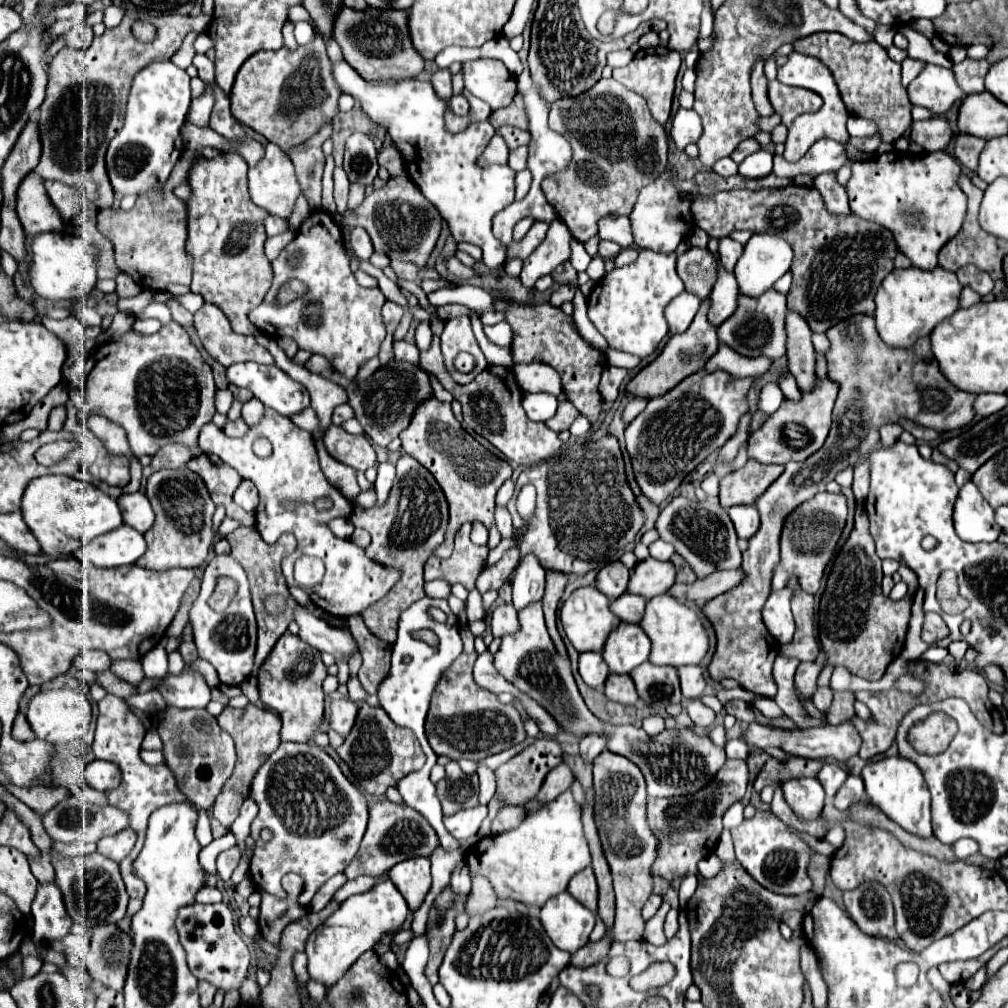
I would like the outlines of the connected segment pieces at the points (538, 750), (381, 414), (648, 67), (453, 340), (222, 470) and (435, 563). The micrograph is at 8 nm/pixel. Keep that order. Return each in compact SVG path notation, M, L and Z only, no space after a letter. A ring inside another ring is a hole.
M538 739L534 741L530 747L526 747L522 753L518 753L516 757L512 757L508 763L500 765L494 773L498 779L498 787L496 791L502 795L506 805L524 805L530 799L534 799L534 795L538 793L546 773L550 769L554 769L558 763L562 763L562 751L560 745L554 739Z
M312 355L308 359L306 367L310 373L318 373L346 389L348 405L354 409L356 419L364 427L364 433L380 447L388 447L388 443L392 439L396 439L410 425L410 419L412 419L414 411L418 409L418 403L424 403L426 399L434 397L428 373L420 365L408 363L408 361L392 359L388 365L382 365L368 379L356 379L356 377L346 379L344 375L338 375L338 371L334 371L332 363L322 355Z
M640 49L632 63L622 69L614 69L614 79L624 83L628 89L634 89L640 93L652 111L652 117L664 125L670 117L670 105L672 105L672 95L674 95L674 81L680 69L680 53L672 49Z
M470 317L448 319L446 325L444 325L444 331L442 331L440 341L444 365L456 383L461 385L472 383L474 377L488 367L488 361L486 361L484 353L480 351L478 343L474 339L472 325L470 325ZM460 351L468 351L468 353L472 353L476 357L478 365L476 365L476 369L472 373L464 374L456 372L453 361L454 357Z
M204 453L204 455L196 457L196 459L190 459L186 463L186 467L190 471L198 473L204 479L212 501L216 505L224 505L228 517L238 519L242 525L254 525L256 523L256 519L250 513L240 509L232 501L232 493L242 483L242 477L238 475L238 471L234 471L232 467L228 467L226 463L222 463L218 457L210 455L210 453Z
M464 523L454 539L454 553L450 559L432 555L424 567L424 579L446 579L448 583L462 583L466 589L474 589L476 577L480 575L488 557L488 547L478 547L470 541L470 523Z

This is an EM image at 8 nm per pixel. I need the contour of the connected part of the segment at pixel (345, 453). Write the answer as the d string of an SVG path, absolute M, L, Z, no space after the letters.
M330 425L324 433L324 447L336 461L366 471L366 449L372 449L372 445L364 435L350 435L342 427Z

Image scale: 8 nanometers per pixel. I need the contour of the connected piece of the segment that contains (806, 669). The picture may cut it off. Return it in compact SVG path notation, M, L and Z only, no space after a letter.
M810 661L810 663L800 663L798 671L796 671L796 687L802 695L812 697L816 691L816 679L820 675L820 671L824 669L826 663L818 663L818 661Z

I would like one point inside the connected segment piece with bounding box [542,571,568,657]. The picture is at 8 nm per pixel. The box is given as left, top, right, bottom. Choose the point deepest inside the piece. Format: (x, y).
(555, 582)

